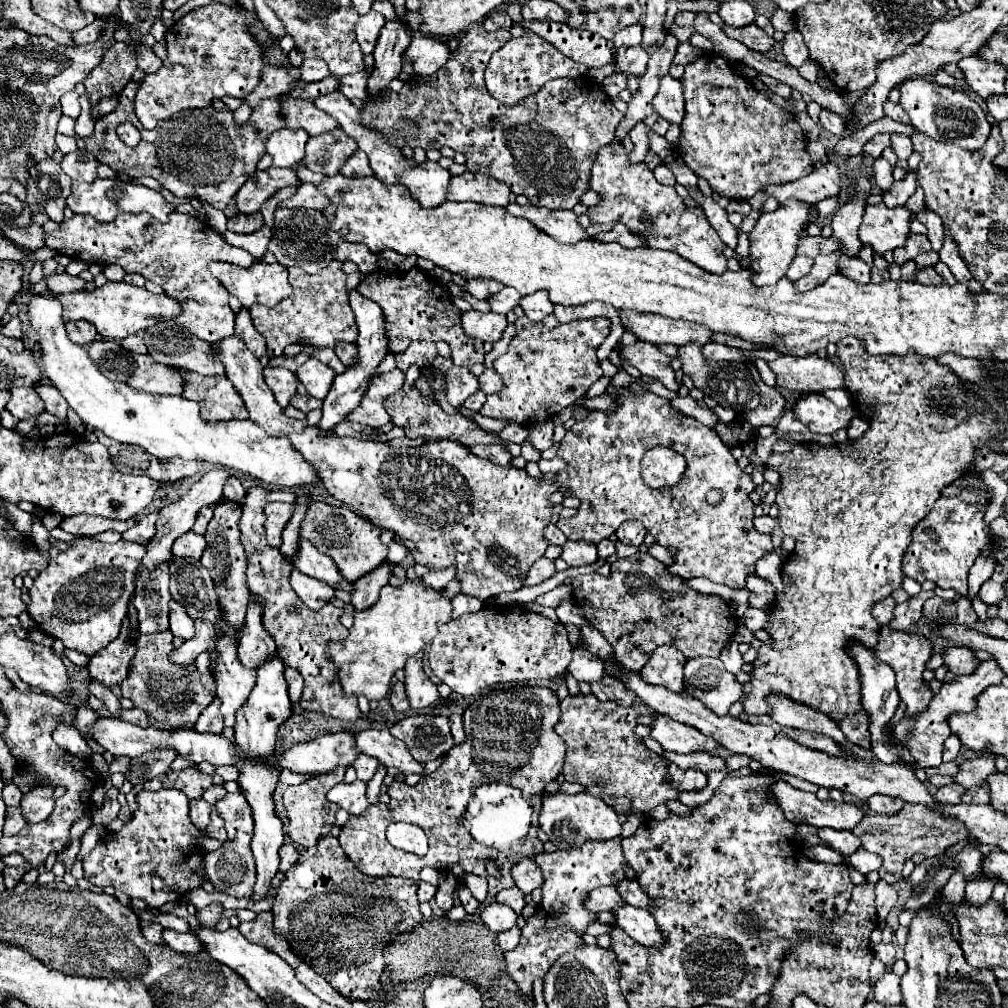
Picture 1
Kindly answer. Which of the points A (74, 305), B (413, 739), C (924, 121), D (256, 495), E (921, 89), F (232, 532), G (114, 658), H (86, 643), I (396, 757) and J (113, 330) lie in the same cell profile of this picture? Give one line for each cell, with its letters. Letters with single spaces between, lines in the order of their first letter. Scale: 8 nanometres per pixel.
A J
B
C E
D
F
G
H
I

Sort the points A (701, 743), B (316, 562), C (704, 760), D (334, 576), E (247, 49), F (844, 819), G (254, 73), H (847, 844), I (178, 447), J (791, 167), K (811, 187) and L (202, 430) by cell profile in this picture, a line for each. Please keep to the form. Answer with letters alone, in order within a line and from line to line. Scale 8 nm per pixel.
A
B D
C
E G
F
H
I L
J
K

